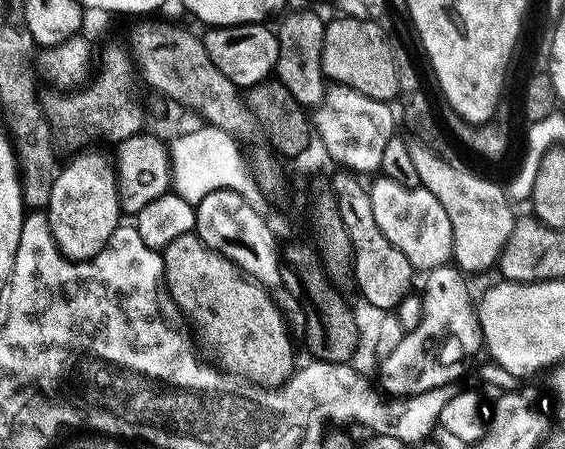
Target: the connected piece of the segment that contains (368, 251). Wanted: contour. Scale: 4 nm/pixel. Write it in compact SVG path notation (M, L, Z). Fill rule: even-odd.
M339 171L335 178L330 178L329 184L335 193L337 208L341 220L348 231L349 242L352 243L353 285L359 288L359 293L375 309L395 311L403 300L413 293L411 284L415 281L417 270L415 266L385 239L381 227L377 227L377 218L373 215L373 203L366 184L362 185L360 178L351 171Z

